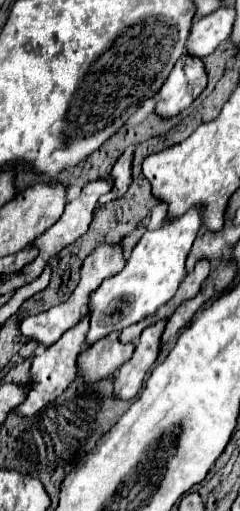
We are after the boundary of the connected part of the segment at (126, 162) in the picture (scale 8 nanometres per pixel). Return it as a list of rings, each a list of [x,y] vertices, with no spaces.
[[[130,145],[122,153],[122,157],[116,161],[116,165],[112,167],[112,173],[110,173],[110,179],[114,183],[112,185],[112,191],[108,195],[102,195],[98,199],[98,205],[104,205],[108,201],[114,201],[114,199],[122,197],[128,191],[128,187],[132,183],[132,155],[134,155],[134,145]]]

